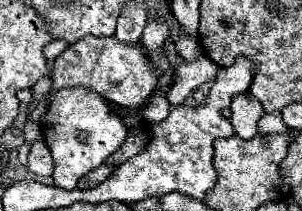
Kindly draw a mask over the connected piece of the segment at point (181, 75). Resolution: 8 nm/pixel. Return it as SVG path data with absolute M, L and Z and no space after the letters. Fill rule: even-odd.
M166 40L164 47L166 56L170 58L170 64L174 64L174 84L170 88L170 96L168 102L170 104L182 104L186 100L186 96L198 88L200 84L208 82L210 78L216 76L218 72L218 64L212 62L208 56L202 54L202 58L194 60L194 62L186 62L176 51L175 45L171 40Z

